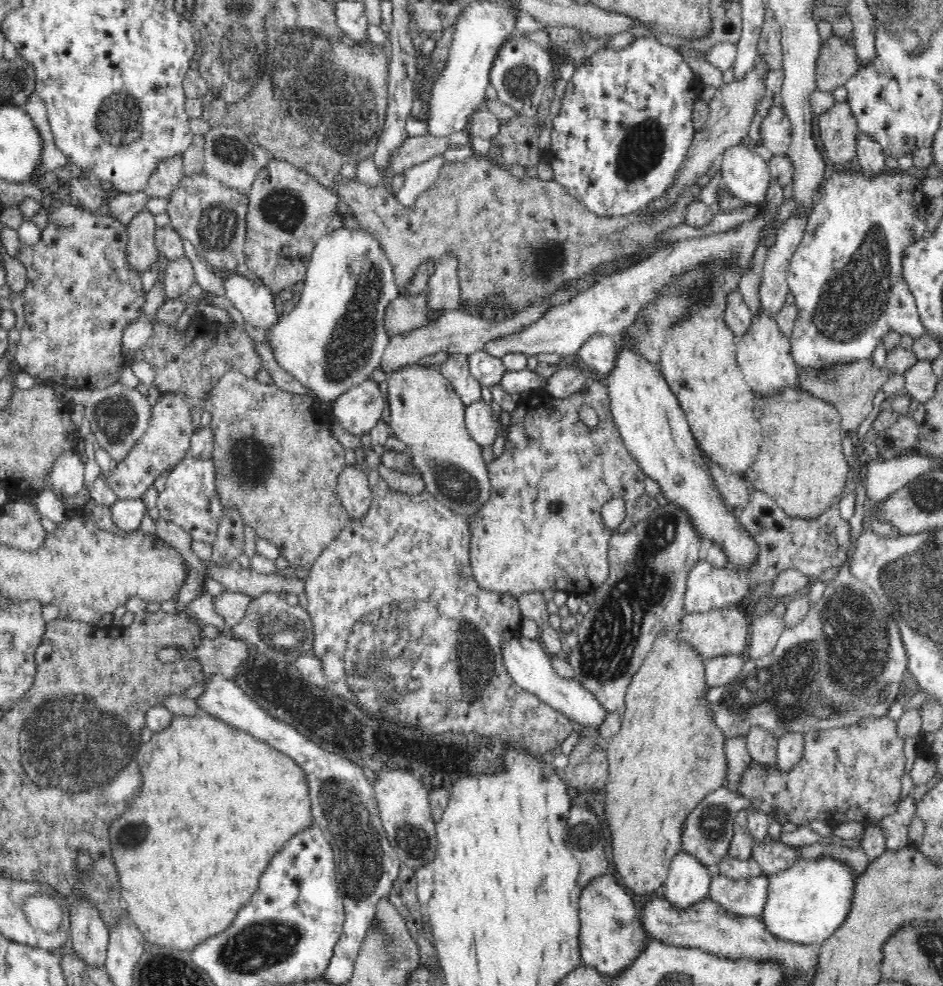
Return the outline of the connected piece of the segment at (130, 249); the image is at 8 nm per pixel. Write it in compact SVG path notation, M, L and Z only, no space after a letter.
M144 205L127 226L130 240L126 248L128 261L134 269L138 269L140 272L149 270L158 258L156 245L153 241L156 230L154 217Z

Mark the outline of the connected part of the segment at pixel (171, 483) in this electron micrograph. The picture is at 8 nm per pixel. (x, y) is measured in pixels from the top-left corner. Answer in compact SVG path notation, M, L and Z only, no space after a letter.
M188 454L170 473L165 488L157 494L159 516L182 527L192 540L202 540L212 545L218 526L224 518L226 507L217 484L217 463L212 456L192 457Z

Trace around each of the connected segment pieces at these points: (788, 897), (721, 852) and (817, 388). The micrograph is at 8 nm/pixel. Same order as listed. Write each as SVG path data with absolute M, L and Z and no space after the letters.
M830 854L822 858L796 859L791 865L770 876L768 900L761 918L776 937L799 944L812 945L825 940L844 924L857 886L854 870Z
M726 785L704 795L704 798L698 802L698 806L692 808L692 812L686 816L682 824L682 850L691 852L702 863L706 863L713 869L720 859L728 856L730 840L734 834L735 817L748 806L750 804L745 798L728 790Z
M872 358L852 365L841 365L818 375L799 374L798 385L800 388L835 406L841 416L842 428L848 431L859 427L861 422L873 411L875 395L880 390L886 389L890 378L890 371L886 369L886 366L875 367Z

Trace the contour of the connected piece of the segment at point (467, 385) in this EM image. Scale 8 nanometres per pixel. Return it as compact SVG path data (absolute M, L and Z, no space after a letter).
M466 354L449 355L448 359L442 364L441 372L450 380L464 406L468 406L474 400L480 400L482 387L470 373Z

